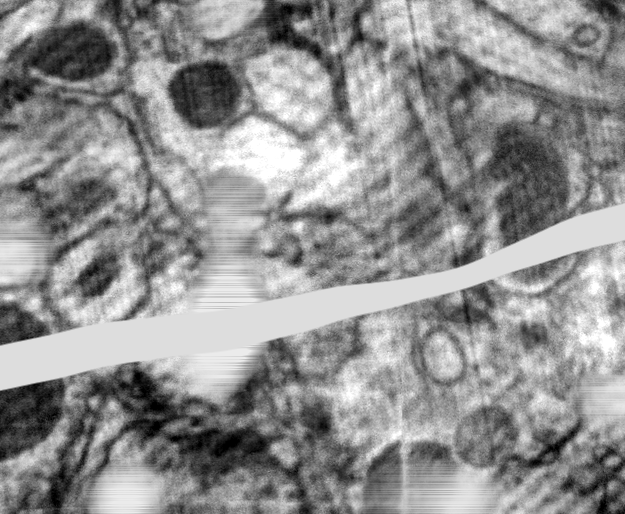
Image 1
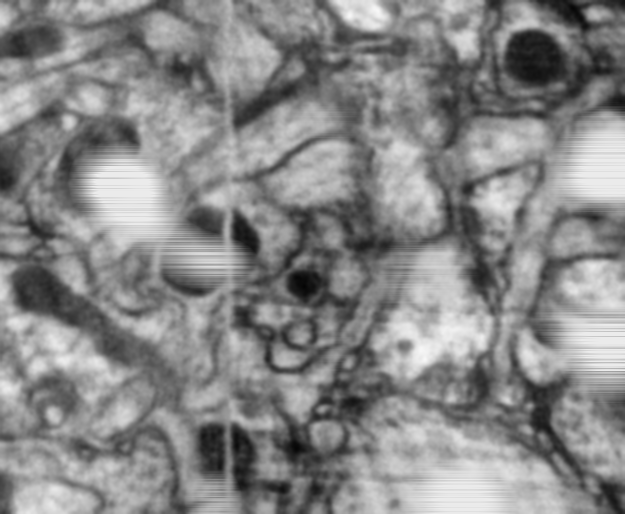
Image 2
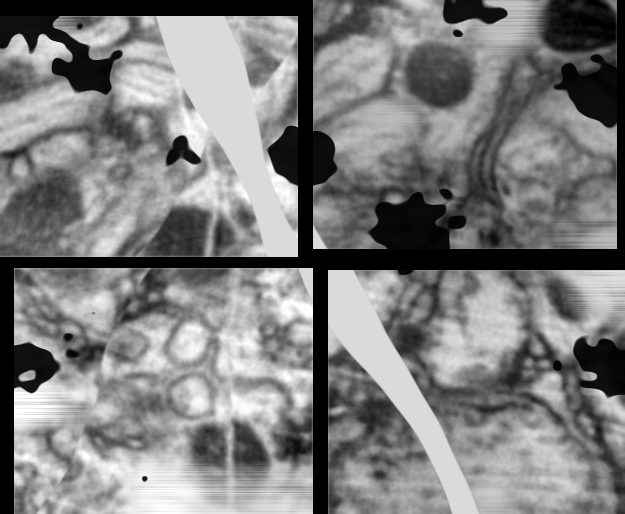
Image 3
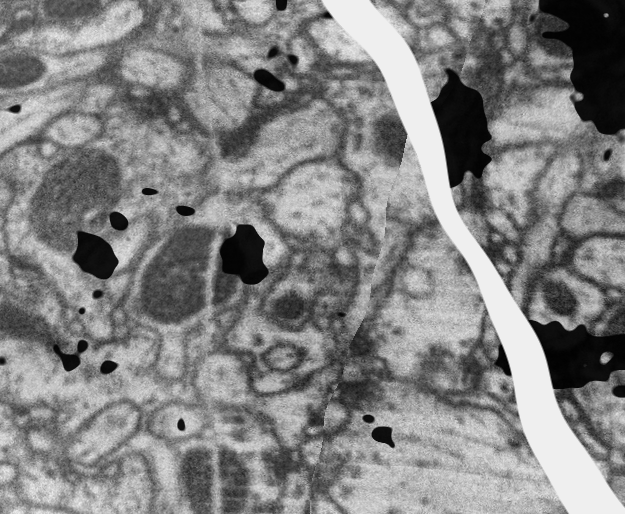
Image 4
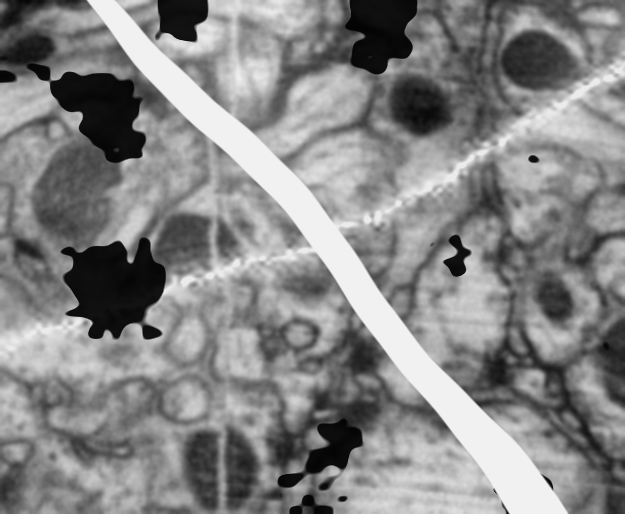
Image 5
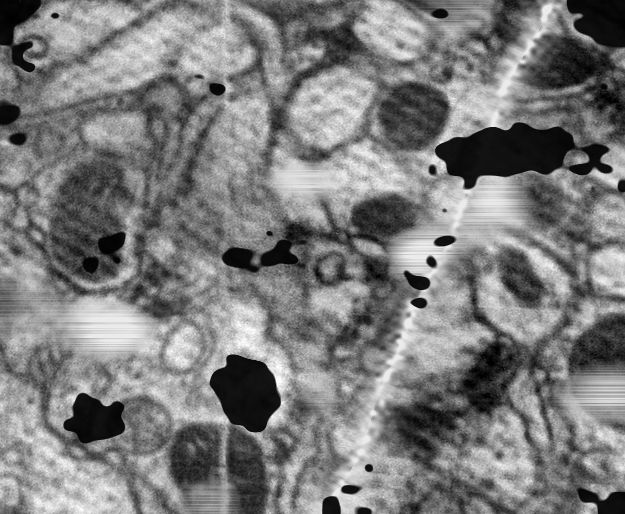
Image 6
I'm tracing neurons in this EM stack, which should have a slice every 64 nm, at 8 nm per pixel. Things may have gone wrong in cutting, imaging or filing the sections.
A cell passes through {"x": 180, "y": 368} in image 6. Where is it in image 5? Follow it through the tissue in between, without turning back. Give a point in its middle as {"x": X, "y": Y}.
{"x": 200, "y": 252}

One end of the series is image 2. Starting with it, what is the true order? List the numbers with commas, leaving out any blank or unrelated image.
2, 4, 5, 3, 1, 6

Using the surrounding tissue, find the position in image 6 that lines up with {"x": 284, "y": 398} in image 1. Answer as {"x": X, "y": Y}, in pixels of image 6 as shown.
{"x": 342, "y": 385}

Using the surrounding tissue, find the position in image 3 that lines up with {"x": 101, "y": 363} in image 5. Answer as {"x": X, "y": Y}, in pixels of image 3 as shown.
{"x": 111, "y": 359}

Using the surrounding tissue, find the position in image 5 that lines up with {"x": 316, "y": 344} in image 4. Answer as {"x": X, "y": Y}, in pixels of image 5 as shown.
{"x": 330, "y": 324}

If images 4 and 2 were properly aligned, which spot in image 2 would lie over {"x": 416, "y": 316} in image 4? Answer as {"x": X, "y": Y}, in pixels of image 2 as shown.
{"x": 421, "y": 329}

